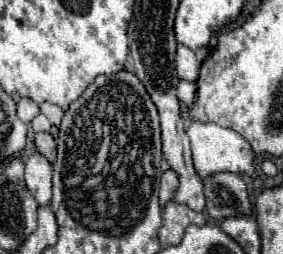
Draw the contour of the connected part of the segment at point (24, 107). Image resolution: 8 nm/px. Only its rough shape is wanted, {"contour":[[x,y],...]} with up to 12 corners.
{"contour":[[21,98],[17,102],[19,120],[29,124],[39,106],[33,100]]}

